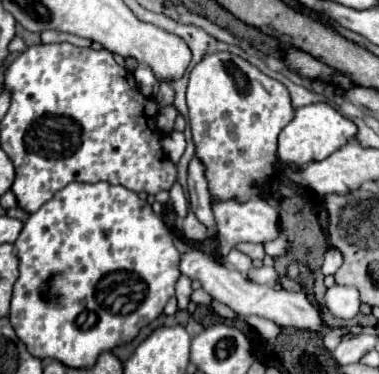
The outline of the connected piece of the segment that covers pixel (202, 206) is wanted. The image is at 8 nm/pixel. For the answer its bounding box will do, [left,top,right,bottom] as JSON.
[189,157,215,237]

